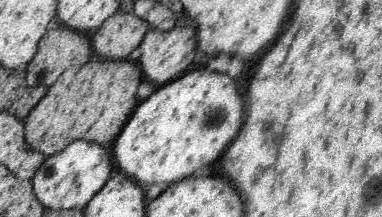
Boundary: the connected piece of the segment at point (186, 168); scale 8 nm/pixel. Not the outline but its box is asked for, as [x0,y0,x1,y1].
[113,70,244,187]

